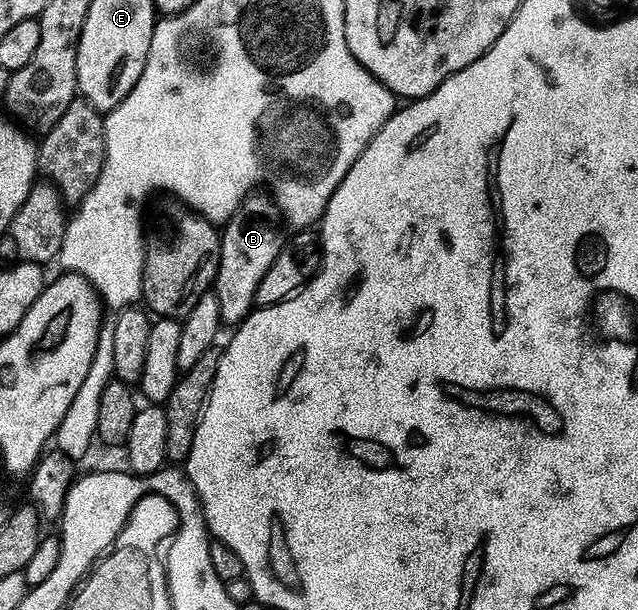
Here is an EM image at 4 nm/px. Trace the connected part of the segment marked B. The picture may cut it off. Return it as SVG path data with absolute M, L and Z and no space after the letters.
M254 192L247 197L244 203L245 212L239 212L225 223L224 229L221 231L222 247L220 248L220 264L218 265L218 275L214 277L212 293L218 297L220 304L220 316L223 323L237 324L244 321L251 310L255 309L254 297L256 296L256 288L260 284L260 280L264 276L264 272L268 272L268 268L272 268L272 260L276 260L276 256L282 250L284 241L283 235L278 235L277 222L280 222L280 211L273 197L258 194L262 192Z

